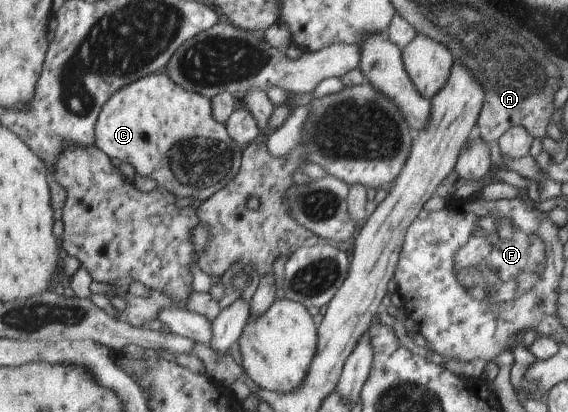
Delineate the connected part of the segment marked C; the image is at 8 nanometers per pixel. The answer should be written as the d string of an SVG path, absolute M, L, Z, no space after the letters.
M164 71L128 85L105 104L96 123L96 145L110 158L130 163L136 174L153 178L159 187L170 191L177 199L192 197L203 202L237 177L245 150L229 135L227 125L216 120L211 98L183 89Z

